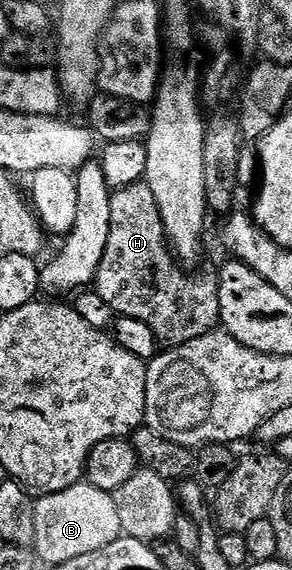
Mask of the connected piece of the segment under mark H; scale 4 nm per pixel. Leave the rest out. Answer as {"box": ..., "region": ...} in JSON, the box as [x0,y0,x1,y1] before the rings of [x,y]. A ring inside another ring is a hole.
{"box":[95,182,221,346],"region":[[[143,182],[116,189],[110,198],[111,222],[106,252],[95,279],[97,296],[118,317],[145,322],[165,346],[203,338],[221,324],[218,281],[188,276],[173,255],[155,206],[155,194]]]}

